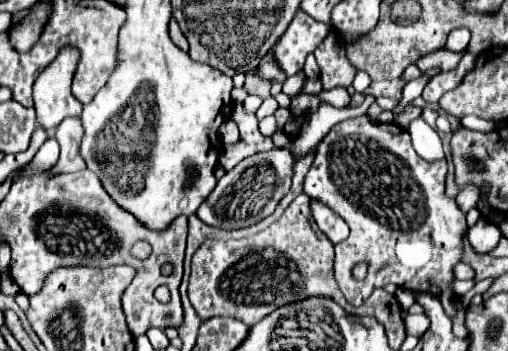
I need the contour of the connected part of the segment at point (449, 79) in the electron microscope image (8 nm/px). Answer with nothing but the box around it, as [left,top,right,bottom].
[421,52,476,104]

